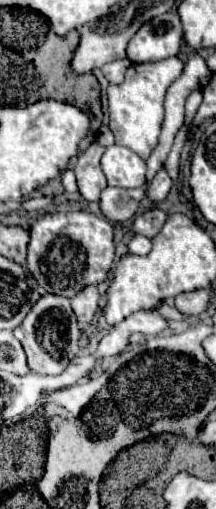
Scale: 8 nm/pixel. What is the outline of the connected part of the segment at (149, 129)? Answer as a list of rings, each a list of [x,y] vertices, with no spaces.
[[[169,57],[159,63],[139,63],[127,69],[123,83],[109,83],[109,129],[113,131],[117,145],[133,149],[141,159],[147,159],[151,155],[161,133],[167,87],[183,73],[183,67],[185,63],[179,57]]]

